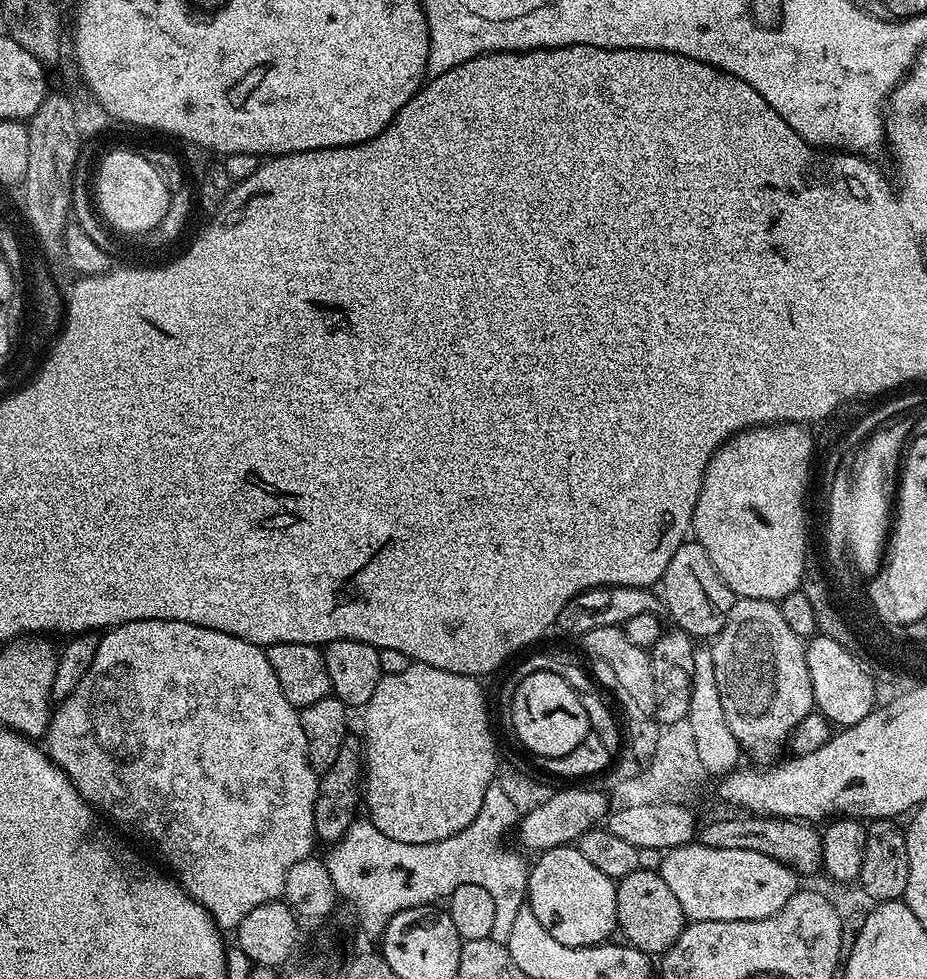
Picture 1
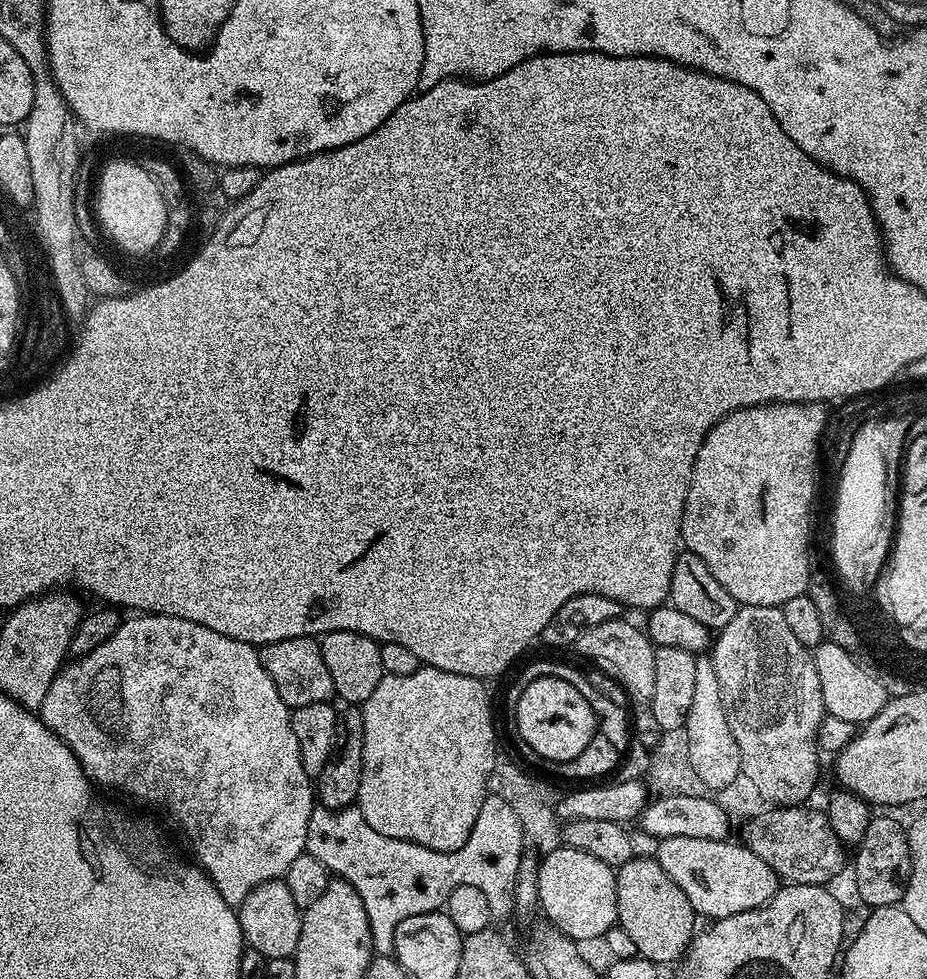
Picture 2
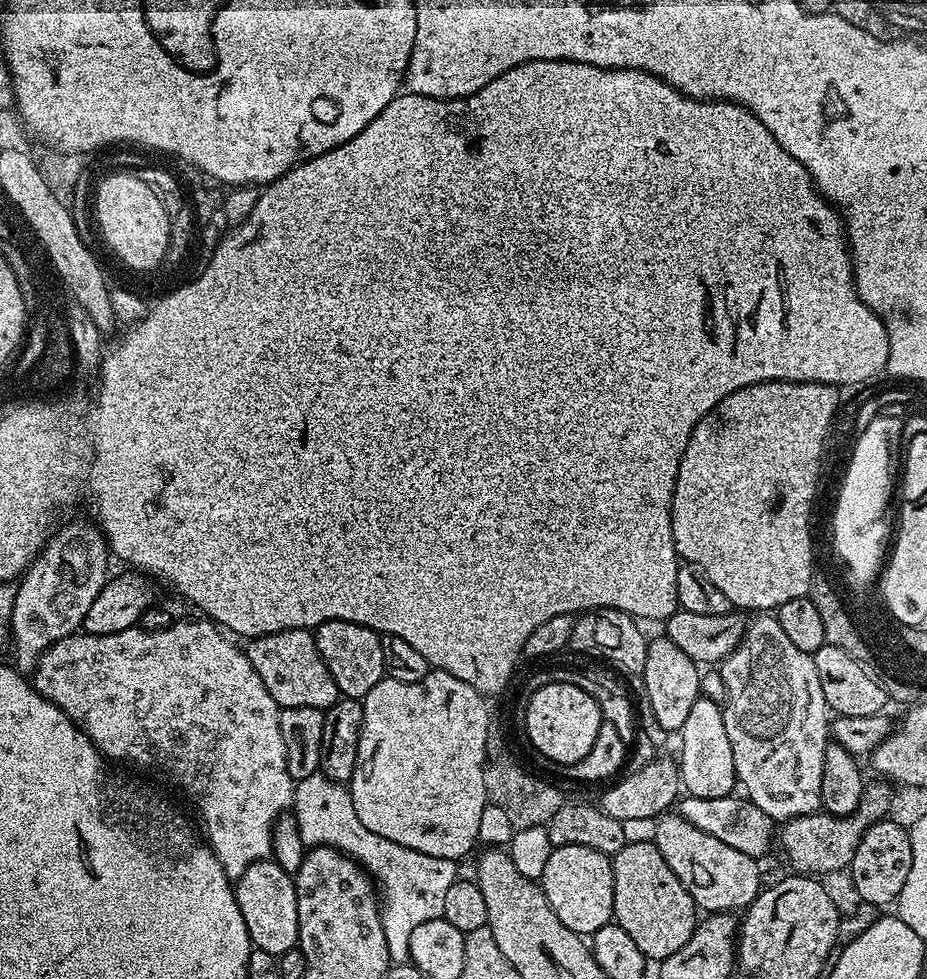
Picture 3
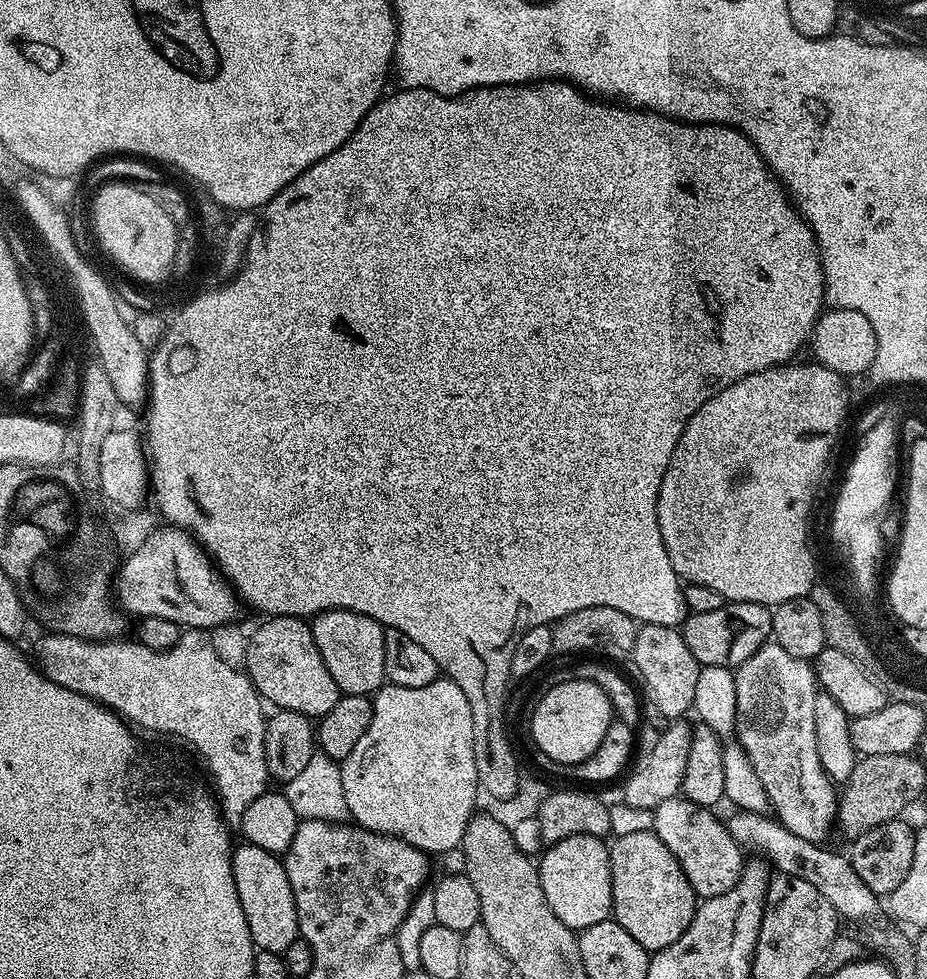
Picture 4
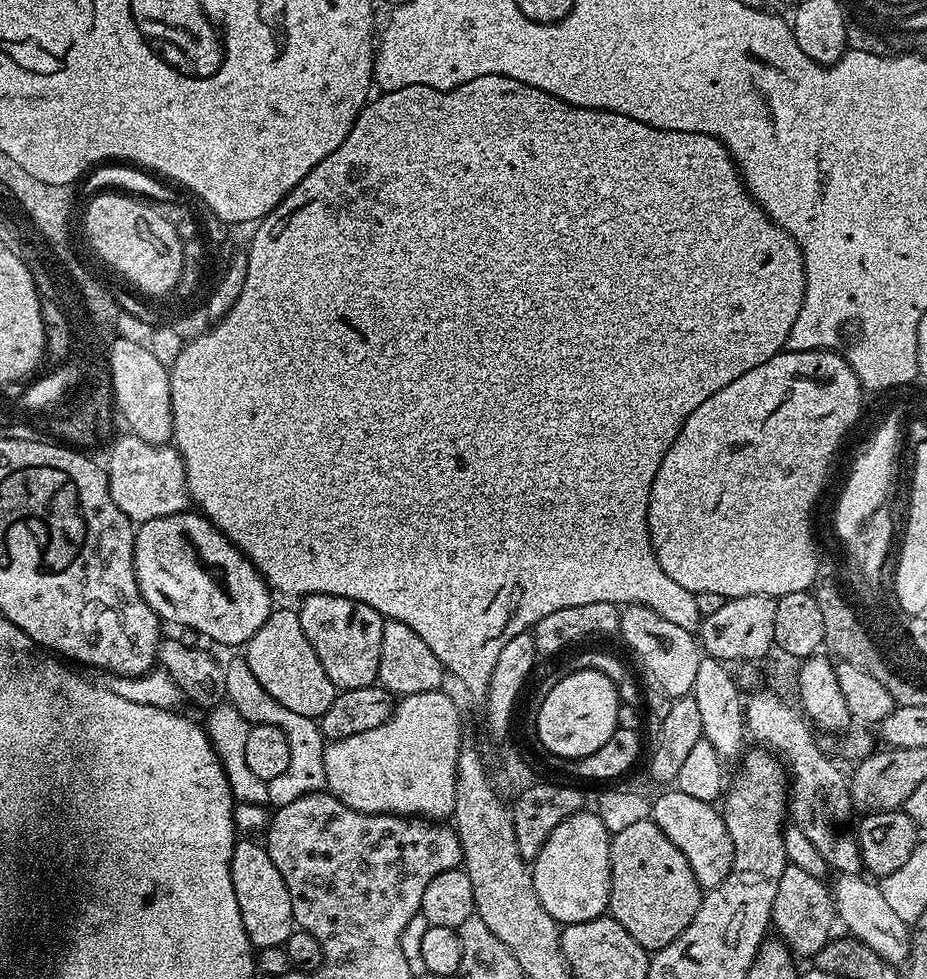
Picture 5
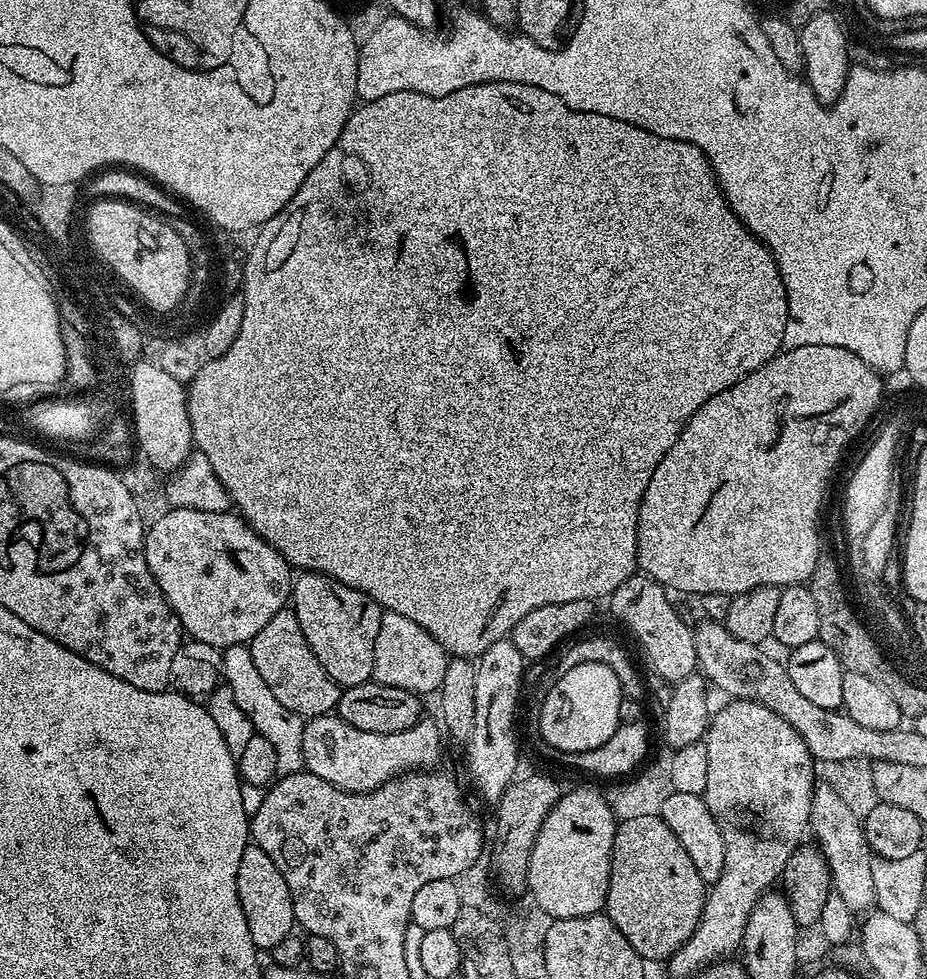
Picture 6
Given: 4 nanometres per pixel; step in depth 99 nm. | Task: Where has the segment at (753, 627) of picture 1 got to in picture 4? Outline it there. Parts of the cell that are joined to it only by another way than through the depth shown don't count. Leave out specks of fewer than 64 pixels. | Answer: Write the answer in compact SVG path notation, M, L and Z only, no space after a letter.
M774 642L762 645L735 669L737 716L734 736L765 787L775 819L812 843L824 842L837 823L838 788L818 762L814 736L816 673L807 660L794 658Z

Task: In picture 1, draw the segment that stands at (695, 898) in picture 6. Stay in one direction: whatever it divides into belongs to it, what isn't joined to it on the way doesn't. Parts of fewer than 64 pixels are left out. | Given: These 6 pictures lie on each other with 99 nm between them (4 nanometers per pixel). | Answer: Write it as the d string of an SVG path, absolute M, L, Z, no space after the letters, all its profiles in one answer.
M637 868L626 874L616 885L616 923L626 930L629 945L647 954L663 954L668 951L682 934L686 917L678 898L670 886L660 877L659 871Z

